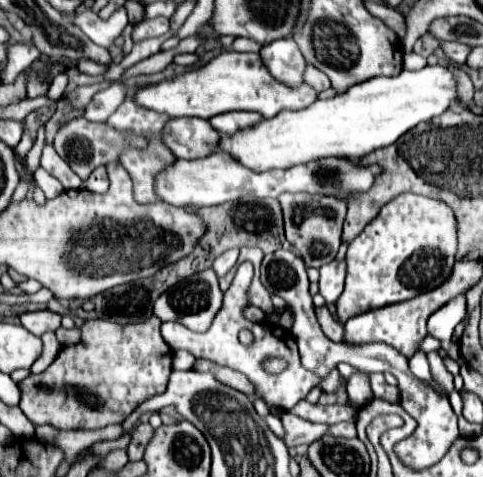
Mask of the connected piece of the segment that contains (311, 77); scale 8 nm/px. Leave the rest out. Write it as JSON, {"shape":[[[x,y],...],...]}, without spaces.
{"shape":[[[307,65],[307,71],[305,71],[305,83],[311,85],[315,91],[323,91],[323,89],[329,89],[329,87],[331,87],[327,75],[325,75],[323,71],[319,71],[317,67],[313,67],[313,65]]]}

